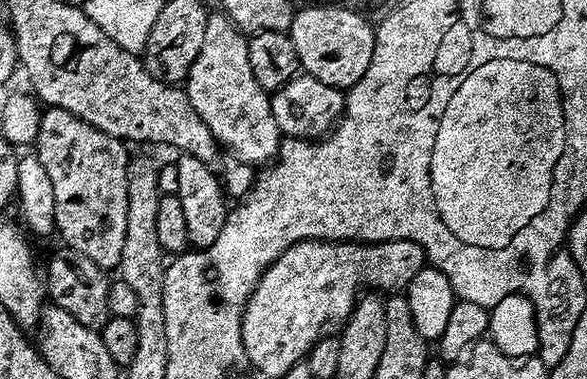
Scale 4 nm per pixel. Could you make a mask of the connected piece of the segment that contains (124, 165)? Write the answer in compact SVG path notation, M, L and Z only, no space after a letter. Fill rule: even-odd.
M47 107L41 113L37 146L36 155L44 162L44 170L48 170L52 191L56 194L54 226L57 235L62 235L61 243L84 254L84 258L92 258L96 266L117 269L120 254L124 254L124 234L128 230L128 170L132 156L126 153L127 145L112 134L104 134L104 130L96 130L96 126L76 118L68 110Z

